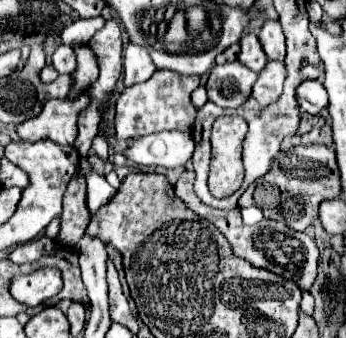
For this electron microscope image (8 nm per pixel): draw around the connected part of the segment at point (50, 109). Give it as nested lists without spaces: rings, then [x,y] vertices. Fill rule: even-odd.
[[[80,94],[72,100],[48,100],[42,112],[36,118],[30,118],[18,124],[16,132],[22,140],[36,142],[42,138],[54,140],[54,136],[64,138],[62,144],[72,144],[76,138],[76,116],[88,104],[86,94]]]

